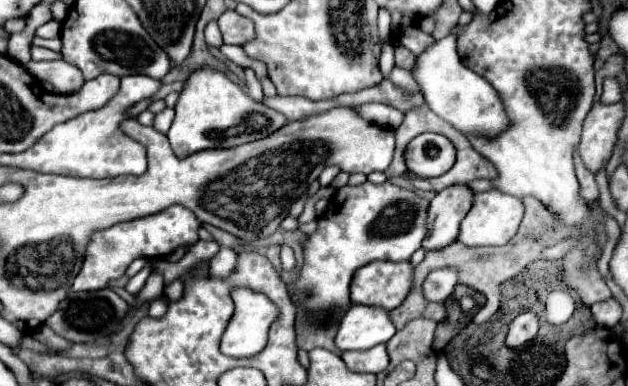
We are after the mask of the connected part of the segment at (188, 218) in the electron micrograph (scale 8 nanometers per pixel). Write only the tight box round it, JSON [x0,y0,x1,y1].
[71,206,201,294]

